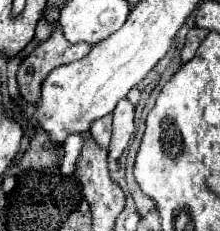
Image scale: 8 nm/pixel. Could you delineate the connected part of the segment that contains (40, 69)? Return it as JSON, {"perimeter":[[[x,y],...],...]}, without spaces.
{"perimeter":[[[56,29],[44,43],[40,43],[18,69],[18,89],[26,101],[36,103],[40,97],[40,85],[54,67],[82,59],[90,51],[90,45],[72,45],[64,39],[62,31]]]}

